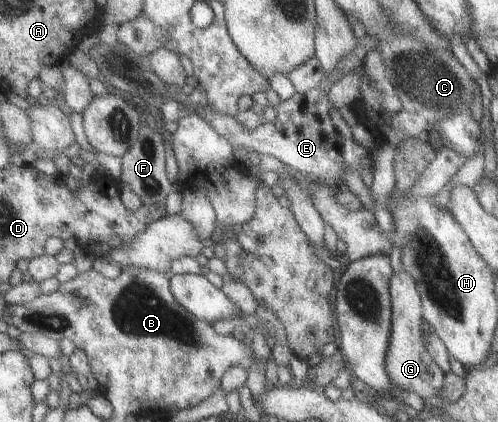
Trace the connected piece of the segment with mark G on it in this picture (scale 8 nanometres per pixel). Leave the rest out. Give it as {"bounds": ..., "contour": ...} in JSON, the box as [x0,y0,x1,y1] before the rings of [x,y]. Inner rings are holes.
{"bounds":[384,268,444,401],"contour":[[[402,268],[395,270],[387,282],[390,297],[390,338],[388,350],[386,351],[384,368],[393,385],[399,391],[414,393],[423,401],[431,397],[437,397],[442,388],[444,373],[431,361],[426,354],[425,348],[420,340],[422,334],[420,324],[422,311],[420,308],[420,297],[415,287],[413,278]]]}

